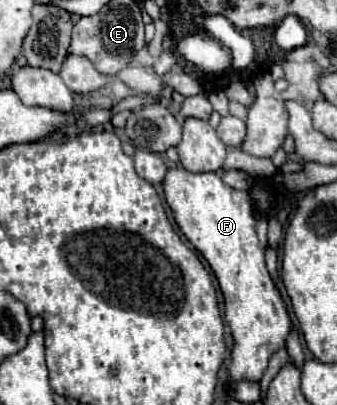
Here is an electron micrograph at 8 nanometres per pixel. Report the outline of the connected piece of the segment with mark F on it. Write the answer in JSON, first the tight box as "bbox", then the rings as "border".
{"bbox":[163,165,291,381],"border":[[[177,165],[165,173],[163,195],[181,233],[207,259],[221,285],[225,297],[225,321],[229,323],[235,339],[235,349],[231,353],[233,361],[229,367],[231,379],[259,381],[267,369],[269,357],[279,347],[285,347],[291,319],[267,273],[265,253],[259,247],[247,191],[237,191],[225,185],[219,173],[191,173]]]}

